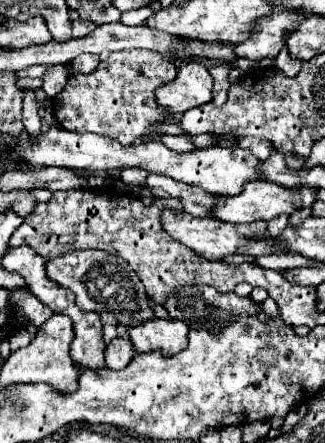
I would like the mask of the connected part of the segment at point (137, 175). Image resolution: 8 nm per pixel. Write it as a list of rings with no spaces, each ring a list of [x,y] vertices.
[[[127,168],[121,172],[120,179],[126,185],[143,187],[148,174],[146,170],[141,168]]]

